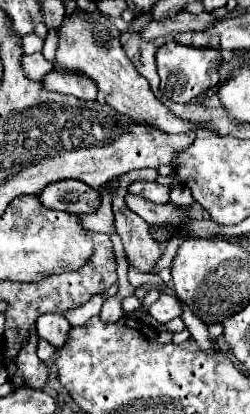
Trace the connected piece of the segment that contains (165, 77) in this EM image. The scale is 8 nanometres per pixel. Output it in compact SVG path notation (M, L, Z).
M170 40L156 52L156 64L158 64L158 76L160 76L160 90L172 102L188 104L198 100L206 90L216 88L220 84L218 66L222 64L222 52L216 48L196 48L196 46L186 46Z

